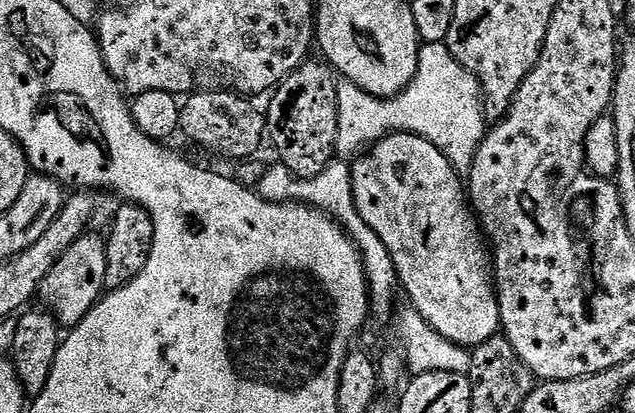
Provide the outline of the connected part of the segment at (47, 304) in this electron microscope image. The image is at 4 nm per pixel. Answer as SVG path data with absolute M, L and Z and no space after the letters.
M86 233L80 236L79 239L74 240L69 245L67 251L53 265L48 276L41 281L38 298L40 300L43 299L44 304L42 303L42 306L54 315L60 328L70 329L76 327L94 309L95 304L99 302L101 296L104 294L106 285L106 245L107 240L103 235L99 236Z

